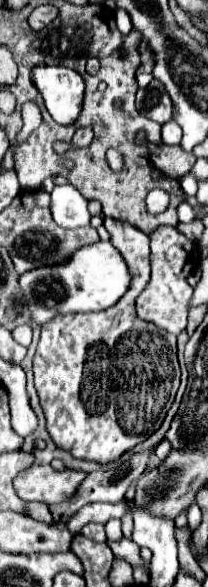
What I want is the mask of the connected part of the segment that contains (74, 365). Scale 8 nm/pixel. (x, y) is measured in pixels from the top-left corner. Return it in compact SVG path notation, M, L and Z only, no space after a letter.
M106 218L106 230L112 234L112 244L124 256L132 284L126 296L108 310L86 312L86 314L60 314L52 322L42 324L42 336L34 354L34 386L38 400L46 418L46 430L54 444L74 458L96 460L108 464L118 460L126 450L134 448L150 434L154 434L166 412L170 410L176 390L180 386L180 364L176 350L176 336L154 326L152 322L142 322L134 314L136 296L146 288L150 280L150 240L138 228Z

